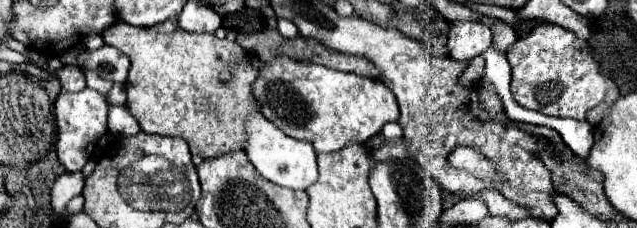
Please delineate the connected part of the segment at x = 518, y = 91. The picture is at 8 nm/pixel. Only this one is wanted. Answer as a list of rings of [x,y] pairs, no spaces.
[[[541,23],[529,35],[519,37],[513,47],[507,49],[507,61],[511,65],[513,99],[525,109],[583,121],[587,111],[605,97],[607,77],[593,59],[587,41],[553,23]]]

